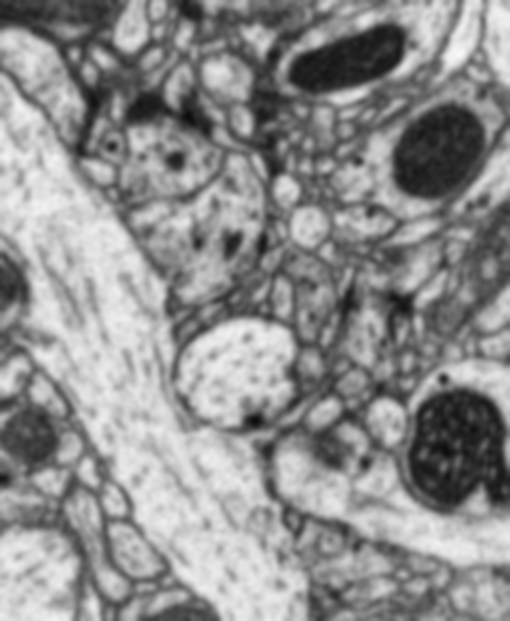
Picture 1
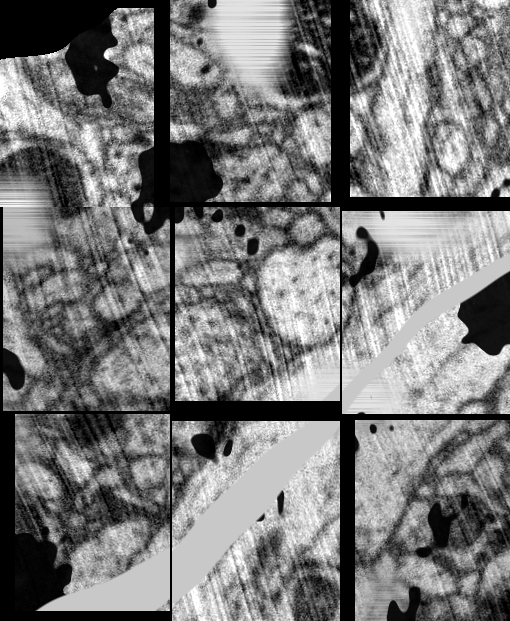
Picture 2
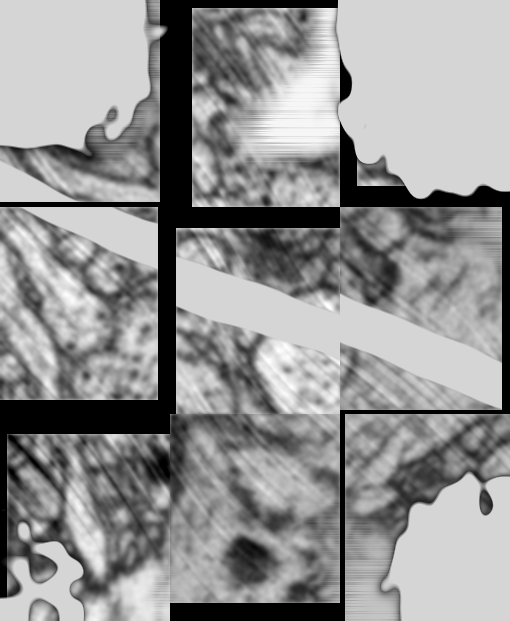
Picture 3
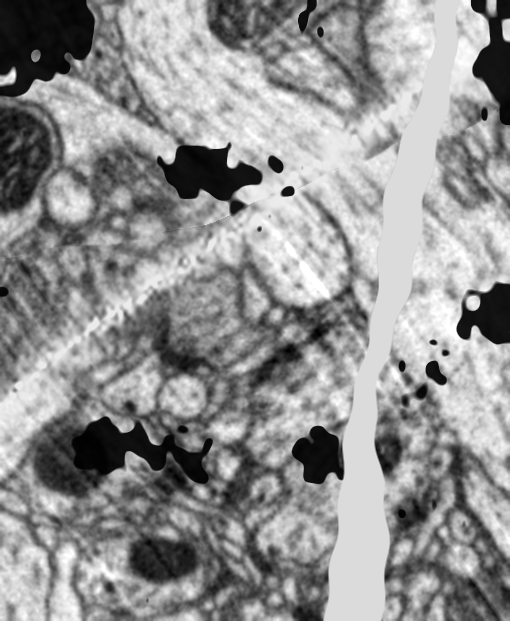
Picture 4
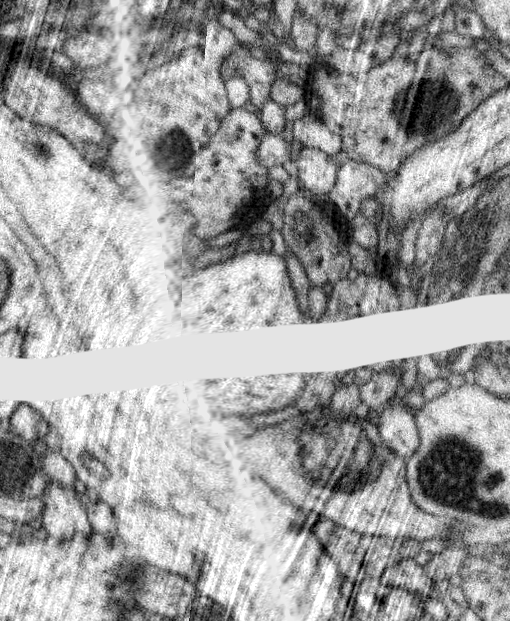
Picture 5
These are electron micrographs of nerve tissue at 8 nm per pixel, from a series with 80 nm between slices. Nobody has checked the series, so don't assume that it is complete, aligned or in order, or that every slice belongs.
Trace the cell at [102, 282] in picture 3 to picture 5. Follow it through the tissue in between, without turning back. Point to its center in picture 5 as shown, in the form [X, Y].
[274, 151]

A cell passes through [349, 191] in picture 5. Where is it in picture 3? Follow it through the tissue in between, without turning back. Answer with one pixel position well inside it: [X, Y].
[205, 172]

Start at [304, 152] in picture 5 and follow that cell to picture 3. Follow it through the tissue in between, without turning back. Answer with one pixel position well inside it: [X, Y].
[198, 252]

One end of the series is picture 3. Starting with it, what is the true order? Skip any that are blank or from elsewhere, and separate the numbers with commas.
3, 2, 1, 4, 5

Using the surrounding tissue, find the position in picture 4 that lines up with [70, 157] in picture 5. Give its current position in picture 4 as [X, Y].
[484, 456]

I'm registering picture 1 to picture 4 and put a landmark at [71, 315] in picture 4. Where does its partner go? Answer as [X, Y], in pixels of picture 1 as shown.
[408, 308]

